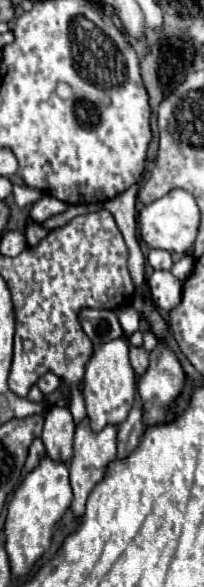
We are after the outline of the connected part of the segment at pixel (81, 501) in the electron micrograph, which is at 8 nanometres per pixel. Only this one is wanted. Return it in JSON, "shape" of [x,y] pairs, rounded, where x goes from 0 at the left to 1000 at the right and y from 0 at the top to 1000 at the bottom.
{"shape":[[[412,712],[382,726],[373,726],[373,743],[363,743],[363,777],[343,787],[343,825],[363,835],[363,852],[353,852],[353,872],[373,876],[373,882],[392,882],[412,876],[422,865],[422,852],[431,842],[451,838],[451,831],[510,814],[520,794],[539,784],[569,780],[569,743],[578,743],[578,729],[529,722],[520,729],[500,729],[490,736],[461,736],[441,729],[441,716]]]}

